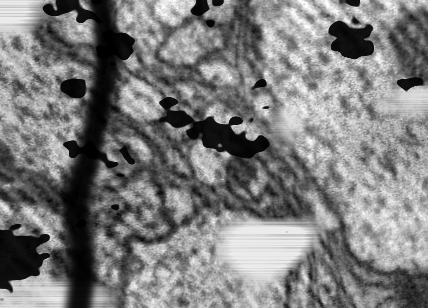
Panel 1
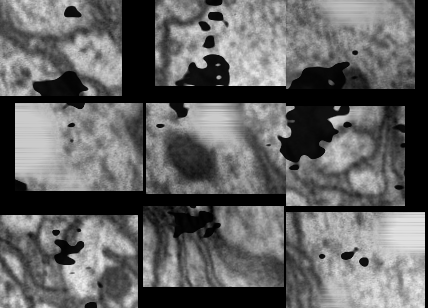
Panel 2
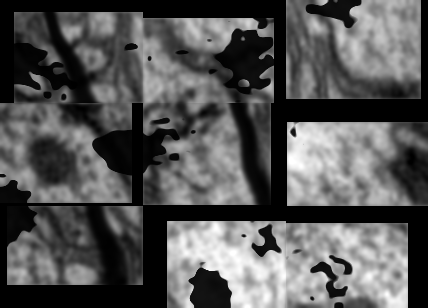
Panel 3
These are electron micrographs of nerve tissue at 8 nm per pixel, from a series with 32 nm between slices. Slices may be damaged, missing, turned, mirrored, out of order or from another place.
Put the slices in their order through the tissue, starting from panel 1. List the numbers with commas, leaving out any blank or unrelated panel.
1, 2, 3

